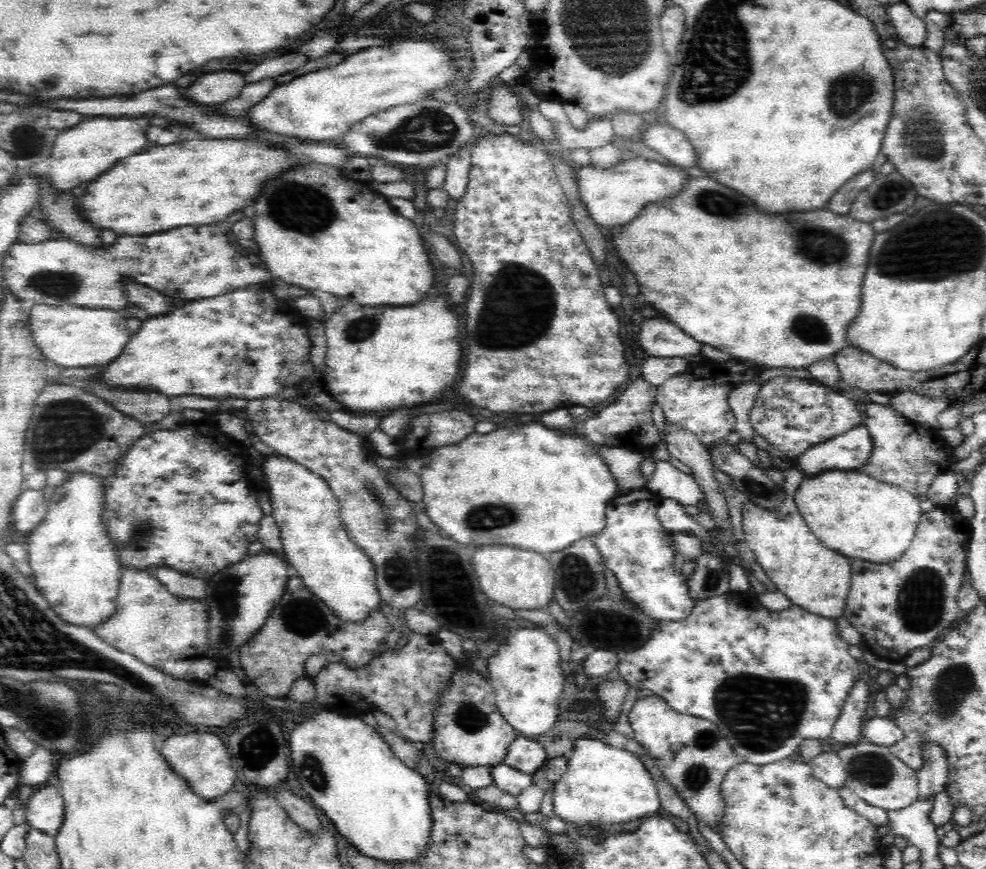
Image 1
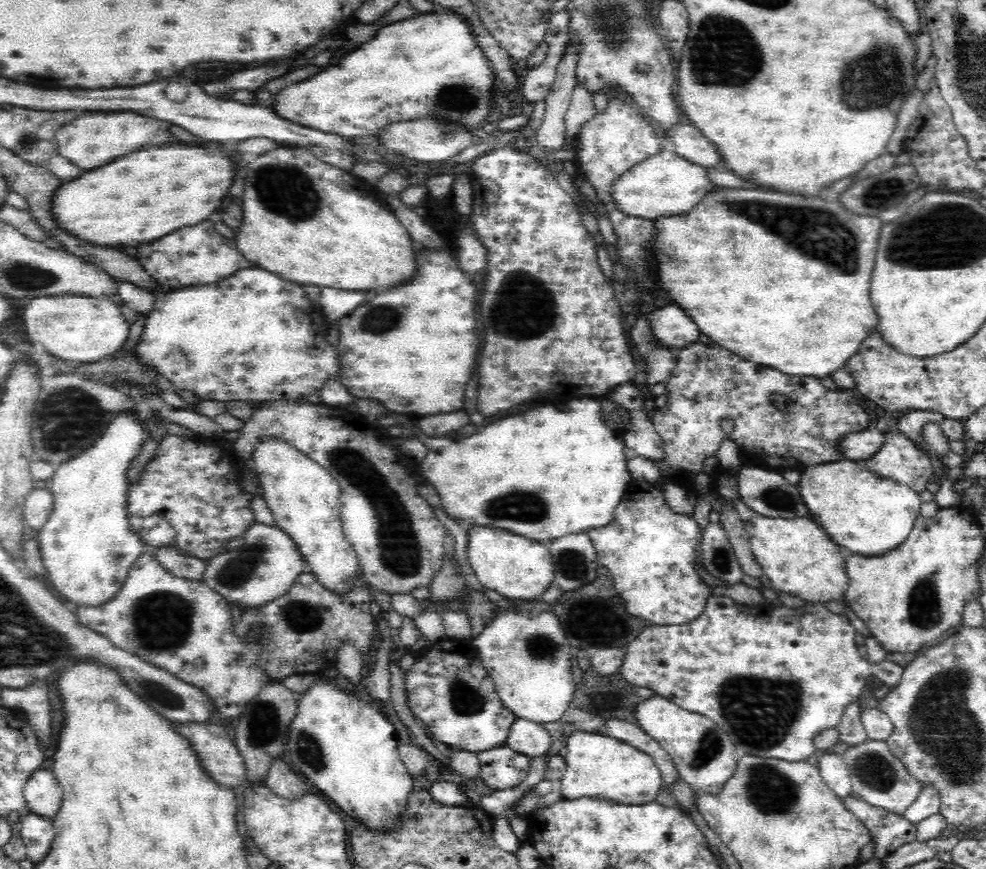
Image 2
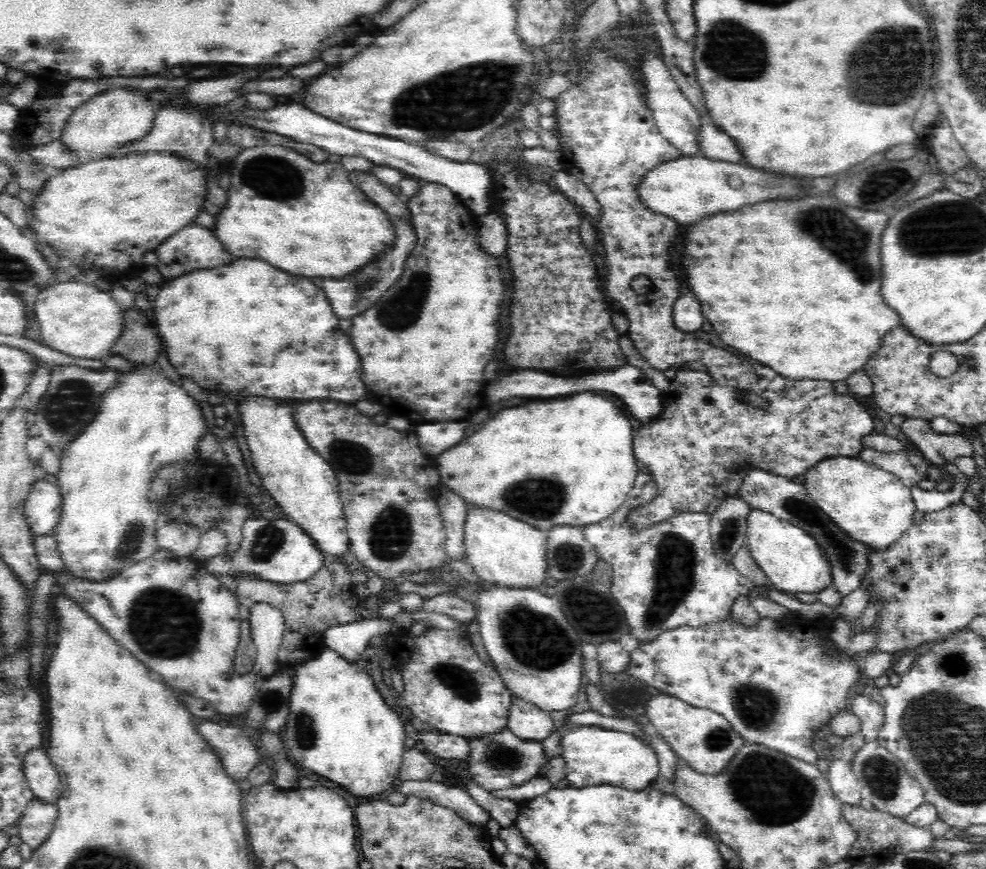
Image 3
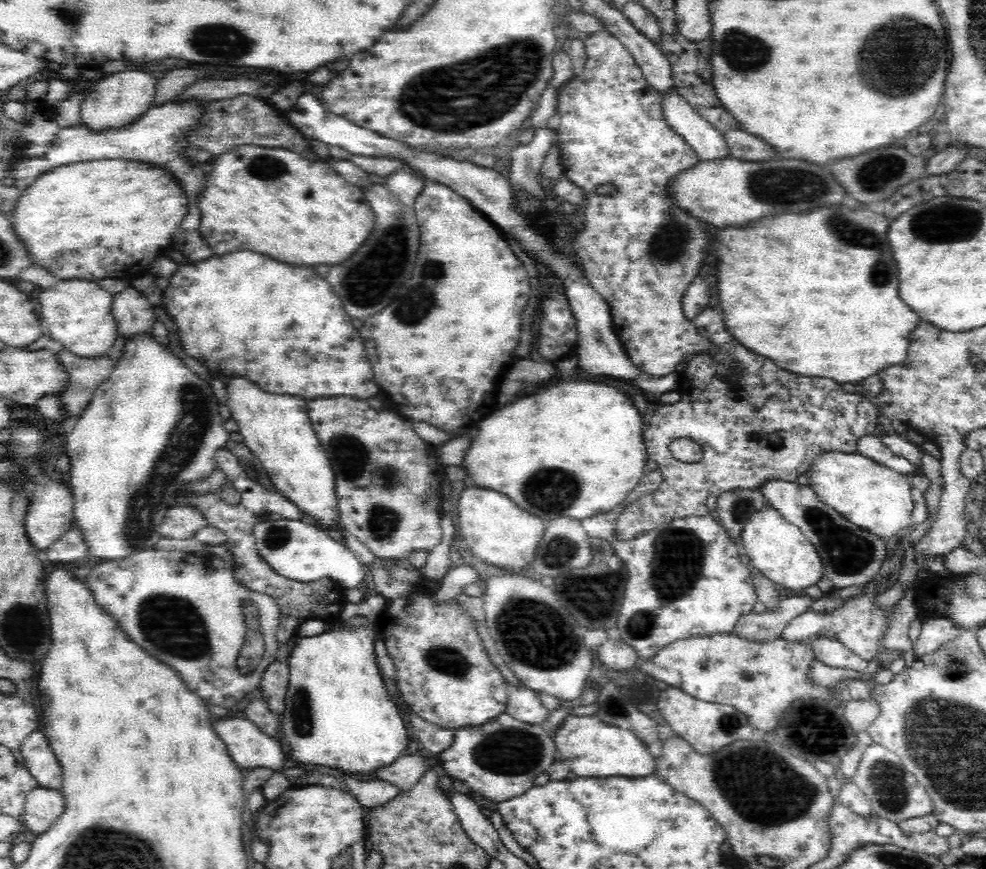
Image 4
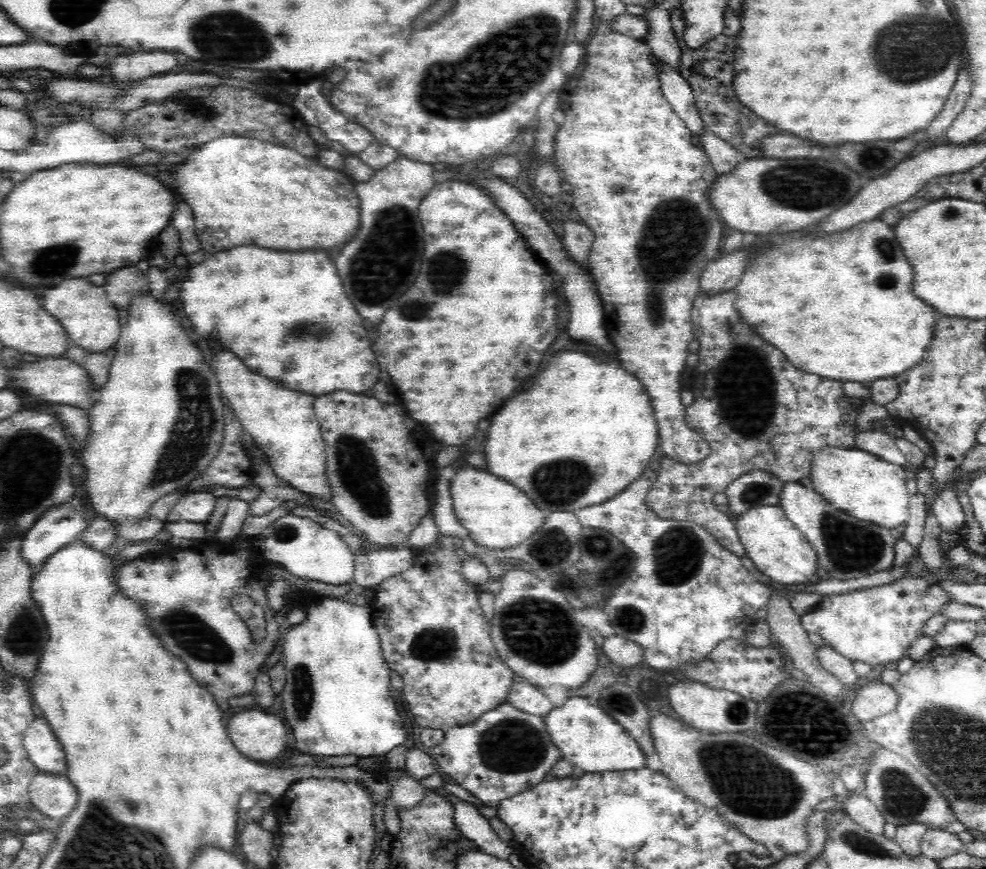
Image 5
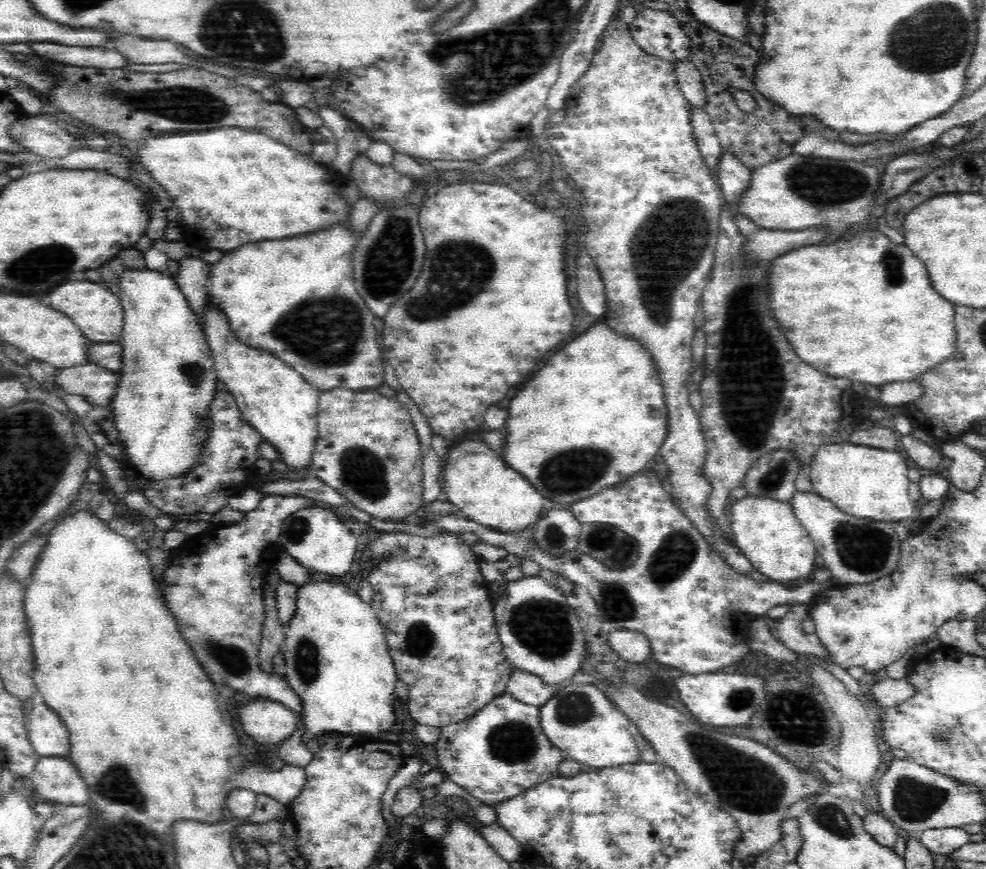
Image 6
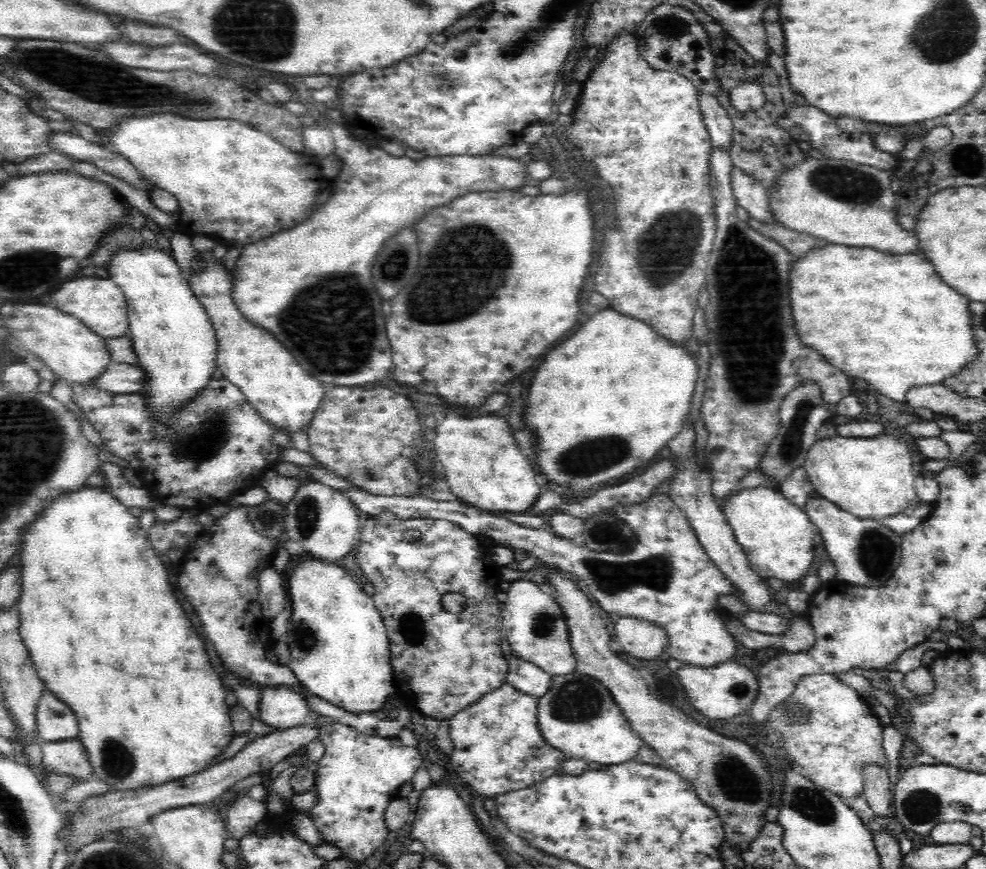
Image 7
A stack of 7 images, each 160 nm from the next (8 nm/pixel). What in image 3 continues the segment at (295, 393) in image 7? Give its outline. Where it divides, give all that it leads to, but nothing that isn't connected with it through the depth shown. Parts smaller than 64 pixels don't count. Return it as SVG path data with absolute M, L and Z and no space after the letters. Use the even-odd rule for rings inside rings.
M254 396L238 400L252 466L262 479L262 488L266 489L271 500L310 536L323 556L344 556L348 554L349 538L338 476L330 464L303 440L302 433L295 426L291 414L298 403L283 405L279 401Z

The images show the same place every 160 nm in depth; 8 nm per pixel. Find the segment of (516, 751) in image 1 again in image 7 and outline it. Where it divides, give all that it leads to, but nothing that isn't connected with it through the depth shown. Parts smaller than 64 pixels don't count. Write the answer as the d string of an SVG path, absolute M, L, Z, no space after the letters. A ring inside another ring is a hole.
M516 656L509 659L507 685L518 689L519 693L530 694L531 697L542 698L549 693L553 685L553 677L531 662L519 660Z

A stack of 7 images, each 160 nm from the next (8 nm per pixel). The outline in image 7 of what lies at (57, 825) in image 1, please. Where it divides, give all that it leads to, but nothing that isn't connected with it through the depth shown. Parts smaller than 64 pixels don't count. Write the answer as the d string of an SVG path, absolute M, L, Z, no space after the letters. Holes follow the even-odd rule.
M48 691L42 694L35 711L35 734L41 743L53 744L78 737L78 722L68 706Z

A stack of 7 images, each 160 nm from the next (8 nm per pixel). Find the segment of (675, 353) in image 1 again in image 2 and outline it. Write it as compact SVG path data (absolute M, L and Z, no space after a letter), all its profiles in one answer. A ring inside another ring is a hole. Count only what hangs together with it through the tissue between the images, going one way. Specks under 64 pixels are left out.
M676 304L656 310L650 316L647 314L647 318L656 339L675 351L688 348L692 342L698 342L700 338L696 322Z

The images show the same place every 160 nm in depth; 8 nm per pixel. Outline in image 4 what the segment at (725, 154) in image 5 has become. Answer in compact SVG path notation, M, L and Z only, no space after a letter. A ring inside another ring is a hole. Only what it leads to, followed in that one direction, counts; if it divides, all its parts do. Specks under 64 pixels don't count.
M674 92L672 96L668 96L664 100L662 114L667 128L682 137L682 140L694 149L700 160L729 157L722 132L702 118L682 95Z

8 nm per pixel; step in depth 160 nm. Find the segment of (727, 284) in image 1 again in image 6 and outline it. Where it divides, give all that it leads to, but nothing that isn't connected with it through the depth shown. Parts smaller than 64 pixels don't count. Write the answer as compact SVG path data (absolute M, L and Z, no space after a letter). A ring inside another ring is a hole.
M878 230L862 232L852 238L839 239L834 244L818 244L820 246L804 246L804 248L792 250L792 252L776 258L772 262L772 272L770 272L770 284L772 284L770 306L774 310L776 320L780 322L782 332L786 334L786 338L794 346L796 354L804 362L808 362L814 368L818 368L826 374L832 374L832 376L846 376L850 380L860 380L864 384L880 386L888 384L888 382L913 380L918 374L938 366L939 363L953 356L953 352L956 351L956 333L953 324L954 304L939 296L938 292L934 292L924 262L918 260L918 257L914 256L910 249L907 249L905 245L891 242L888 237L880 234Z

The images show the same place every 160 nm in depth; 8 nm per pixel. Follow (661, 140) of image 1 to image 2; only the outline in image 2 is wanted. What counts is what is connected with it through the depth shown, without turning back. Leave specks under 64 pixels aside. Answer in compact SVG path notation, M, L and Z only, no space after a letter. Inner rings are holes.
M686 123L672 126L670 140L674 144L674 153L678 156L708 168L718 168L719 154L714 144L706 140L694 126Z

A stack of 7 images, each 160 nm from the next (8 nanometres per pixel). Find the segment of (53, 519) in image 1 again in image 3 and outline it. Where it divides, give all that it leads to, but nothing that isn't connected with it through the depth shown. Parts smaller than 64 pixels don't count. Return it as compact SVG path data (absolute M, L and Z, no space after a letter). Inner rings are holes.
M136 365L131 372L119 373L117 388L102 396L98 422L94 422L78 442L70 441L65 446L60 472L52 478L62 493L62 508L54 534L60 555L74 576L84 576L80 580L106 582L124 568L160 550L156 532L163 518L155 514L154 499L150 497L154 472L166 463L174 465L180 459L195 457L206 427L198 401L164 374L154 372L152 365Z

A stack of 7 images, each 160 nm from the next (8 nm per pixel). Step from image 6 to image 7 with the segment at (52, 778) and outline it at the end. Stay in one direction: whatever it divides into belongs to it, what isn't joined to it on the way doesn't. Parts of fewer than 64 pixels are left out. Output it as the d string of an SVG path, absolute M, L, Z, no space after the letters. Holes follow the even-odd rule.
M78 737L53 744L41 742L40 745L44 754L44 766L48 770L68 774L80 780L86 780L88 776L92 776L94 769L91 768L86 751Z

